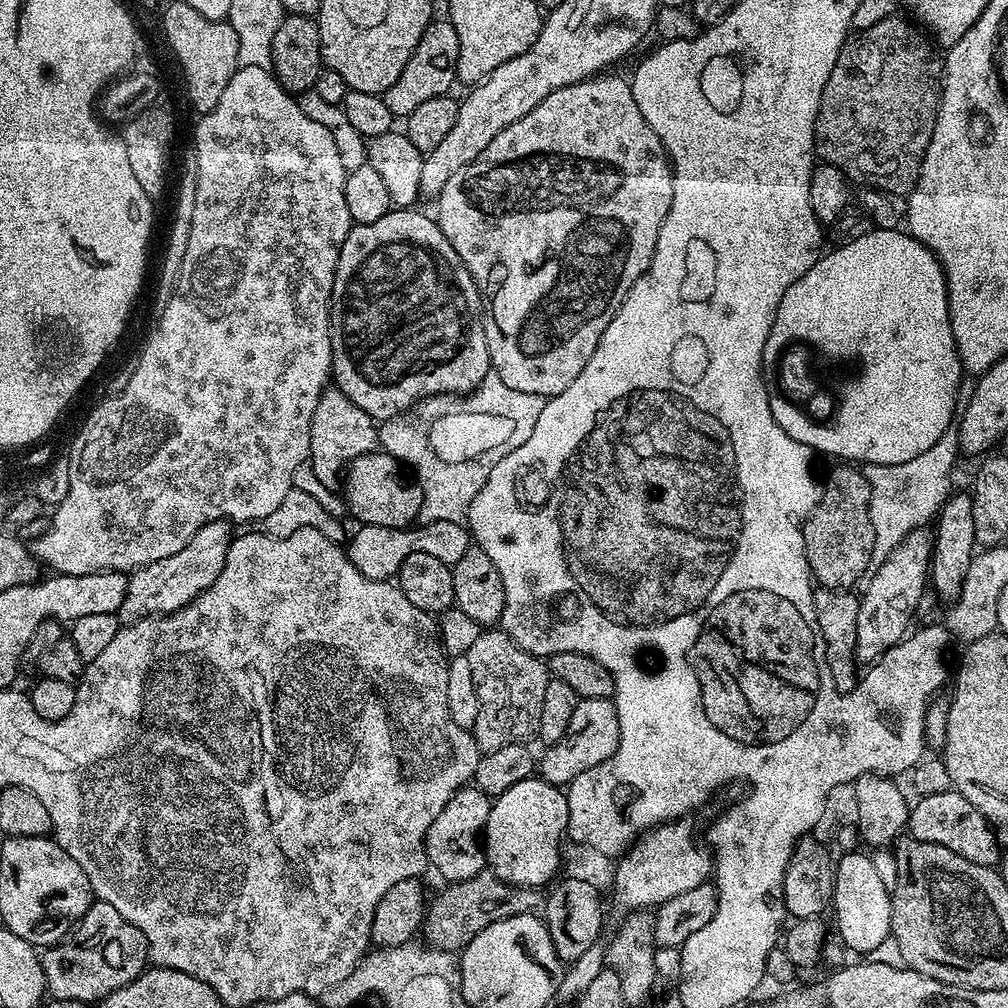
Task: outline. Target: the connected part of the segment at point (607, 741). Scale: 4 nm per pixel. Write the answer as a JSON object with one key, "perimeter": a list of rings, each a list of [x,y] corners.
{"perimeter":[[[590,698],[577,699],[574,718],[570,718],[570,726],[566,726],[566,734],[558,738],[558,742],[547,745],[544,753],[538,756],[539,779],[557,786],[571,784],[578,774],[586,774],[590,766],[598,766],[598,762],[606,762],[614,750],[618,750],[620,727],[616,705],[611,699]]]}

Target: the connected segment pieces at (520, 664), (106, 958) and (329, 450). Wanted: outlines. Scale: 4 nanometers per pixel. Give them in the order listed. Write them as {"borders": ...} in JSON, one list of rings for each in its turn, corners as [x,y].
{"borders":[[[[503,630],[481,631],[466,655],[478,690],[478,722],[474,722],[470,731],[481,753],[531,741],[542,718],[542,697],[550,679],[547,663],[519,648]]],[[[93,899],[83,918],[60,941],[43,949],[40,961],[44,971],[44,987],[54,1000],[82,1002],[85,1006],[103,1002],[122,986],[134,982],[149,967],[148,943],[138,930],[114,906]]],[[[325,388],[322,398],[318,398],[318,406],[314,408],[314,418],[310,424],[310,475],[318,478],[324,488],[339,489],[348,465],[362,454],[377,451],[377,448],[377,421],[366,414],[362,406],[354,406],[354,402],[350,402],[340,388]]]]}

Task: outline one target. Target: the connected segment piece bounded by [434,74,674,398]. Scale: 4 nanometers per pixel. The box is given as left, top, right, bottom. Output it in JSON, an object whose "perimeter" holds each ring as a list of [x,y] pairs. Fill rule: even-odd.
{"perimeter":[[[597,74],[587,80],[581,80],[578,84],[562,86],[551,92],[546,98],[542,98],[542,102],[538,106],[534,106],[534,110],[530,110],[530,114],[526,114],[526,118],[518,118],[518,122],[506,126],[506,130],[502,130],[502,134],[498,134],[498,138],[494,138],[494,142],[490,142],[490,146],[486,146],[486,150],[482,150],[482,154],[478,154],[478,158],[474,158],[474,162],[462,166],[458,170],[458,174],[454,174],[454,178],[450,178],[450,182],[446,182],[446,186],[438,197],[440,205],[437,206],[436,212],[434,211],[442,234],[446,234],[450,246],[454,246],[454,250],[458,254],[458,258],[462,258],[466,270],[470,270],[480,291],[484,307],[482,315],[491,371],[498,378],[502,378],[502,382],[506,382],[506,386],[511,386],[514,390],[522,390],[526,394],[538,394],[545,398],[557,396],[562,394],[562,390],[566,390],[566,386],[570,386],[570,382],[574,382],[574,378],[578,378],[578,374],[582,374],[586,362],[590,362],[590,354],[594,354],[606,326],[610,326],[614,314],[618,314],[626,294],[632,289],[634,282],[638,282],[638,278],[642,278],[642,274],[648,270],[650,262],[654,258],[658,230],[662,230],[662,222],[666,222],[670,202],[674,198],[672,166],[668,153],[664,151],[663,142],[658,138],[658,134],[654,134],[654,130],[650,130],[650,122],[646,122],[646,118],[642,118],[642,110],[638,110],[638,102],[634,102],[631,83],[625,77],[623,80],[620,76],[608,75]],[[552,198],[556,198],[556,202],[554,202],[556,206],[562,206],[562,212],[574,210],[574,208],[564,208],[564,206],[578,206],[578,214],[560,214],[558,212],[560,208],[556,208],[556,212],[554,212]],[[552,252],[558,252],[560,260],[564,254],[566,256],[570,254],[570,258],[574,258],[570,262],[574,262],[574,264],[580,258],[578,262],[582,262],[580,264],[582,270],[578,270],[578,272],[586,272],[594,280],[594,288],[600,294],[598,298],[602,298],[602,306],[598,302],[594,304],[594,308],[598,312],[596,322],[590,326],[584,326],[580,332],[576,332],[576,336],[574,336],[576,340],[564,344],[564,350],[560,350],[560,352],[552,352],[552,282],[558,274],[558,260],[552,260]]]}

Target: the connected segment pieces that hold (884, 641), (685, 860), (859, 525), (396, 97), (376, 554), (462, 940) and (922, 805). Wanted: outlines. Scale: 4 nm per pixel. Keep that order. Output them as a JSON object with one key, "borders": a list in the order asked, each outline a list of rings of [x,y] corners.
{"borders":[[[[916,529],[893,549],[880,566],[873,571],[874,576],[867,581],[868,586],[861,593],[858,619],[855,627],[855,652],[857,661],[873,663],[889,651],[909,631],[910,620],[924,594],[931,569],[933,535],[927,529]]],[[[690,820],[668,821],[646,832],[617,861],[614,872],[614,898],[624,910],[657,908],[677,894],[705,883],[714,868],[714,856],[707,843],[700,842]]],[[[844,462],[828,477],[823,477],[820,500],[814,510],[804,522],[804,553],[808,563],[808,571],[812,579],[821,588],[835,588],[837,590],[852,590],[860,579],[865,579],[864,571],[873,567],[874,553],[877,551],[874,542],[874,526],[870,522],[868,507],[870,506],[870,482],[866,482],[863,471],[851,463]]],[[[447,18],[433,19],[422,34],[414,54],[410,54],[410,62],[398,74],[398,82],[390,86],[382,94],[386,106],[393,117],[407,118],[422,102],[430,98],[449,95],[453,91],[452,84],[457,83],[456,67],[458,66],[458,30],[454,30],[452,21]]],[[[429,520],[419,526],[410,528],[391,528],[390,526],[374,526],[373,524],[360,524],[357,532],[351,536],[346,544],[346,551],[350,562],[362,570],[368,578],[375,580],[388,580],[399,573],[402,562],[410,558],[410,554],[430,554],[438,558],[438,562],[453,565],[466,554],[468,548],[473,547],[474,541],[465,525],[461,522],[446,522],[442,520]]],[[[490,870],[480,872],[474,878],[458,880],[447,885],[448,888],[436,901],[429,903],[422,925],[422,936],[425,936],[431,947],[446,954],[459,954],[464,951],[474,934],[486,930],[502,918],[526,916],[543,909],[545,893],[538,888],[523,888],[499,880]]],[[[955,790],[919,797],[911,805],[907,831],[913,840],[946,846],[946,850],[954,850],[954,854],[962,854],[962,858],[978,866],[990,868],[999,865],[1002,845],[996,838],[996,829],[970,801]]]]}

